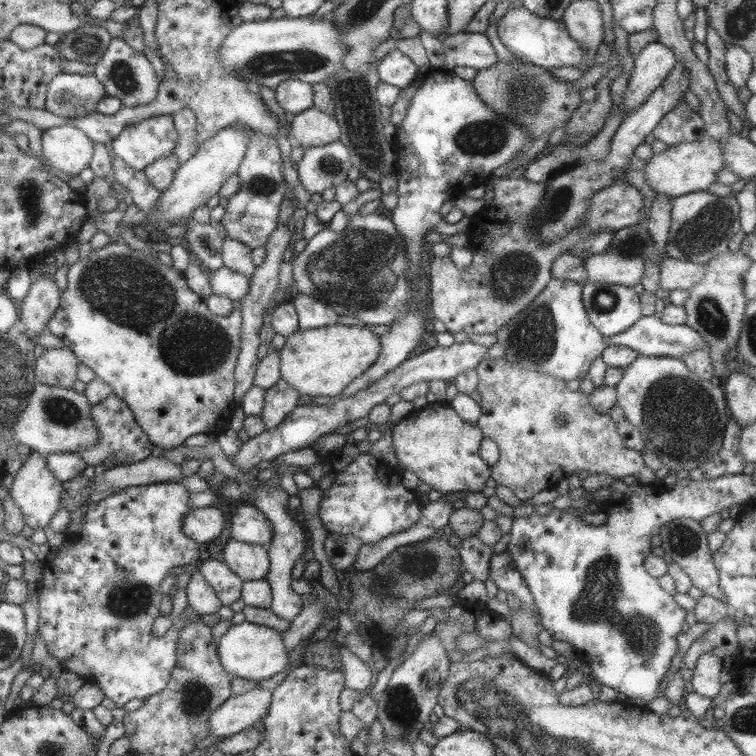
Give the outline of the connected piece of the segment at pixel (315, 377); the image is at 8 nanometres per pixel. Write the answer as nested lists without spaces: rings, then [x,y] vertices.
[[[337,322],[331,326],[295,330],[293,334],[285,337],[285,342],[279,351],[280,378],[287,382],[288,386],[295,388],[300,395],[338,397],[351,380],[365,372],[375,362],[379,356],[379,338],[379,335],[371,332],[368,326],[363,324],[341,325]]]

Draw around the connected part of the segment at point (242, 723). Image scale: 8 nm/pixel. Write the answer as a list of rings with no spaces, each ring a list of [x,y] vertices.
[[[259,687],[227,698],[207,720],[210,735],[219,739],[228,738],[259,724],[261,716],[267,714],[271,696],[271,691]]]

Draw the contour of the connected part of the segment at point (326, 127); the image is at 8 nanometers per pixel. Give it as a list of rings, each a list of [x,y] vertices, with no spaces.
[[[312,107],[294,116],[289,136],[303,148],[325,146],[338,141],[340,127],[335,118]]]

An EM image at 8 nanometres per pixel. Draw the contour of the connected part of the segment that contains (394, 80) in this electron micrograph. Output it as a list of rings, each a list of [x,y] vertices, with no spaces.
[[[399,49],[390,50],[376,64],[377,75],[381,82],[403,89],[415,82],[418,74],[417,66]]]

